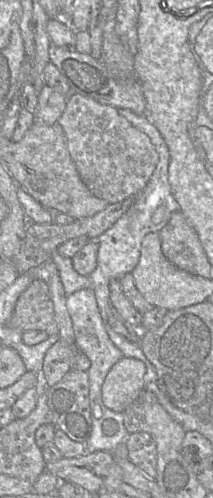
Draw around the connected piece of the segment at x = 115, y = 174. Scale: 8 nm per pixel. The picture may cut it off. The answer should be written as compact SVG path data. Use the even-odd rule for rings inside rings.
M70 94L57 123L63 128L68 151L81 179L96 197L115 204L142 191L158 163L158 153L150 138L122 117L116 108L80 94Z

